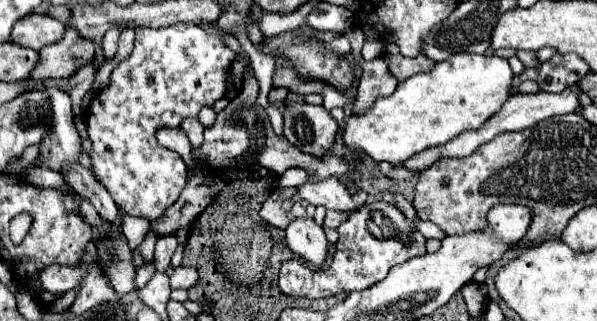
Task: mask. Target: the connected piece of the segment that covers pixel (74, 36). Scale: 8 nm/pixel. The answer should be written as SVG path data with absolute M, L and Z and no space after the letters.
M67 28L63 38L55 46L45 46L39 52L37 68L31 70L31 78L27 80L59 80L71 76L77 68L91 62L95 56L95 46L91 40L81 38L75 28Z

